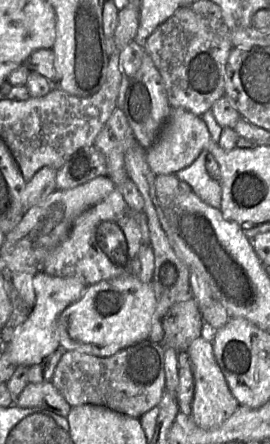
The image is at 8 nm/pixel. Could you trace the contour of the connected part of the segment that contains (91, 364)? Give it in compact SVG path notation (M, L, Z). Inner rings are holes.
M149 339L122 349L109 357L64 351L51 382L71 407L85 404L107 407L140 419L158 406L165 391L165 348Z

